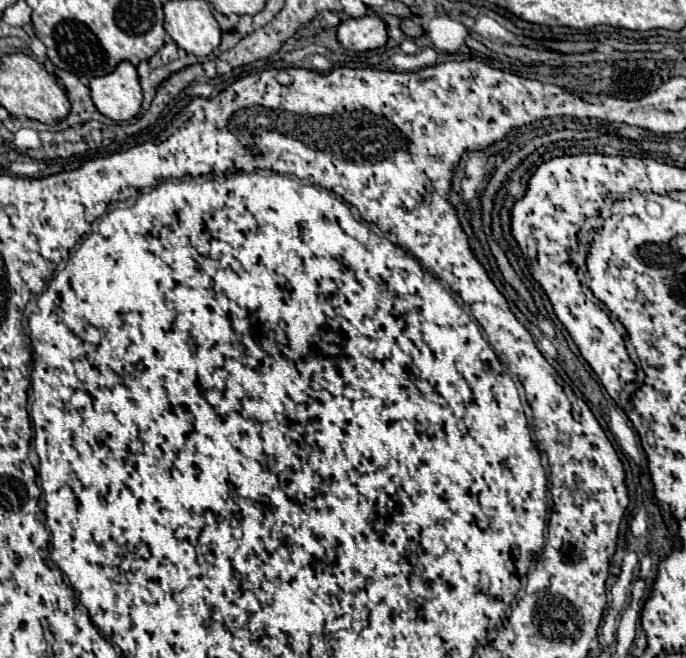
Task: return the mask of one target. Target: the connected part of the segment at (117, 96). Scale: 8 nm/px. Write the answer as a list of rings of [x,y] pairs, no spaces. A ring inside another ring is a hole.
[[[120,62],[114,72],[92,78],[88,88],[98,112],[110,120],[130,120],[140,110],[142,88],[130,62]]]

